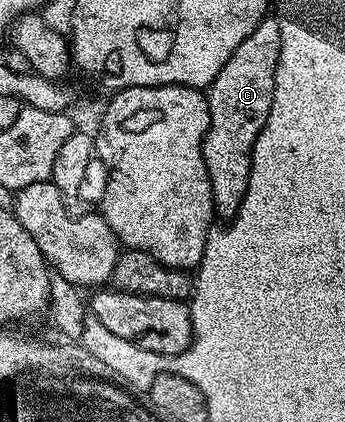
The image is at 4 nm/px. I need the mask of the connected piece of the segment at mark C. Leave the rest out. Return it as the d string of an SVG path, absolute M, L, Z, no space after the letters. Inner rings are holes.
M266 16L258 24L258 28L254 28L254 32L250 32L250 36L246 36L246 40L242 40L242 44L238 44L238 48L234 48L234 56L230 56L230 60L226 60L226 68L222 68L222 72L218 72L218 76L214 76L214 80L206 87L210 124L208 133L204 136L204 163L210 180L214 214L217 219L231 220L235 218L240 201L244 198L250 178L252 149L266 124L266 116L270 112L274 100L274 76L276 75L279 51L278 24L275 17Z

